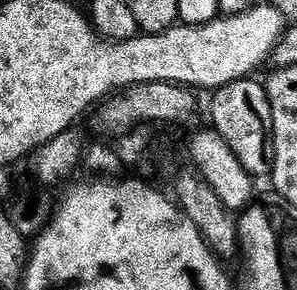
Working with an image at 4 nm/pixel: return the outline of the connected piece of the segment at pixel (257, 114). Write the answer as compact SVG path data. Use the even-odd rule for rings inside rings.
M261 80L233 81L213 94L214 102L208 105L208 117L214 120L212 129L219 133L225 143L235 152L244 171L252 178L269 178L274 171L274 120L272 107Z

